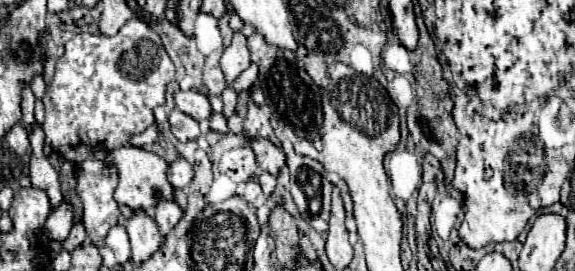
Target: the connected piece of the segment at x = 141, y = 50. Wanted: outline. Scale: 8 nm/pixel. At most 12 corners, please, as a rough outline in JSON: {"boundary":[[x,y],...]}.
{"boundary":[[142,20],[66,42],[44,132],[88,238],[124,226],[118,170],[174,64]]}

